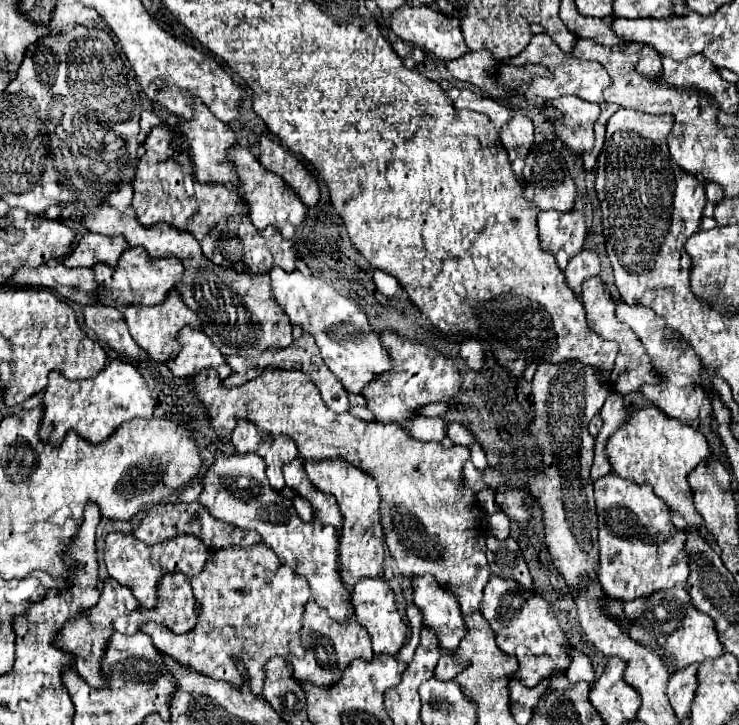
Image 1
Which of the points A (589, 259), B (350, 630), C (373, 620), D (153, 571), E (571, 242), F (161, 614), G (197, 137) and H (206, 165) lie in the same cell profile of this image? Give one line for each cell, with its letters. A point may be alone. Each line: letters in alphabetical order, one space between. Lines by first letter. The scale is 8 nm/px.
A
B
C
D
E
F
G H

